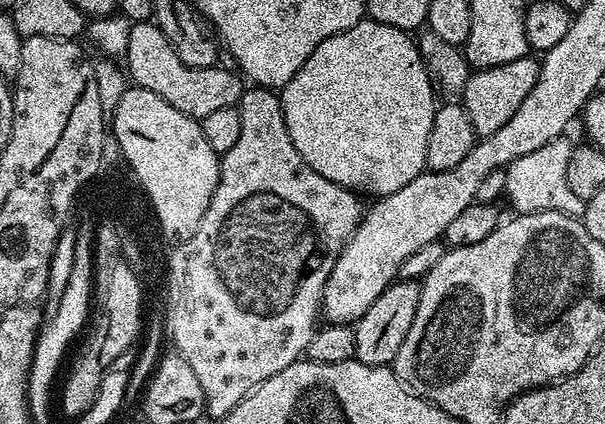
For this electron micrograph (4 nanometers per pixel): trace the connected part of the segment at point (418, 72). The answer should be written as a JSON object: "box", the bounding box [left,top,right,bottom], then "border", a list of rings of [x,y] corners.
{"box":[279,18,439,198],"border":[[[363,18],[355,26],[343,30],[339,34],[335,34],[323,42],[319,42],[316,52],[311,54],[311,58],[307,58],[307,62],[303,62],[303,66],[297,71],[295,78],[291,78],[291,82],[287,82],[284,88],[280,89],[279,95],[281,97],[281,104],[285,108],[283,110],[283,118],[287,122],[287,134],[291,134],[291,142],[295,142],[295,150],[299,150],[299,154],[303,154],[303,162],[307,162],[307,166],[311,166],[311,170],[316,170],[318,174],[323,174],[323,178],[327,178],[330,182],[335,182],[339,186],[348,188],[350,192],[358,194],[364,194],[364,192],[366,192],[366,194],[369,195],[369,198],[380,198],[387,194],[395,194],[395,190],[403,190],[403,186],[407,186],[407,182],[411,182],[415,177],[426,171],[425,159],[427,158],[427,134],[431,134],[432,116],[437,113],[439,107],[438,101],[433,101],[433,92],[435,93],[435,84],[430,77],[428,68],[425,66],[425,59],[422,58],[421,52],[417,48],[416,39],[414,39],[406,29],[387,26],[386,24],[381,24],[378,20]]]}

